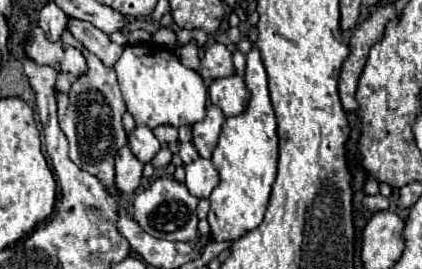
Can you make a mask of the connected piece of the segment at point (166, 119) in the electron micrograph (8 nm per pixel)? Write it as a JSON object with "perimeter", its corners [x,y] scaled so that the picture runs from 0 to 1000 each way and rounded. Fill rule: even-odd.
{"perimeter":[[[301,164],[273,238],[273,268],[301,409],[315,424],[325,461],[348,476],[372,476],[382,461],[424,476],[481,446],[491,387],[491,327],[481,290],[462,260],[438,253],[415,193],[372,164]]]}

